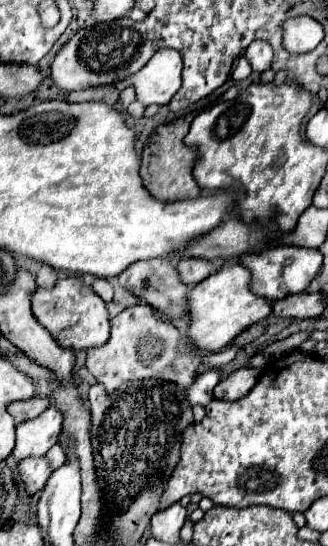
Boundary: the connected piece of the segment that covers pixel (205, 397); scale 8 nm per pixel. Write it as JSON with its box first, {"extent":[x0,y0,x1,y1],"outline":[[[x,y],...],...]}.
{"extent":[187,369,221,405],"outline":[[[209,369],[203,371],[191,387],[187,387],[187,401],[189,405],[207,405],[213,399],[213,389],[221,381],[221,371],[219,369]]]}

